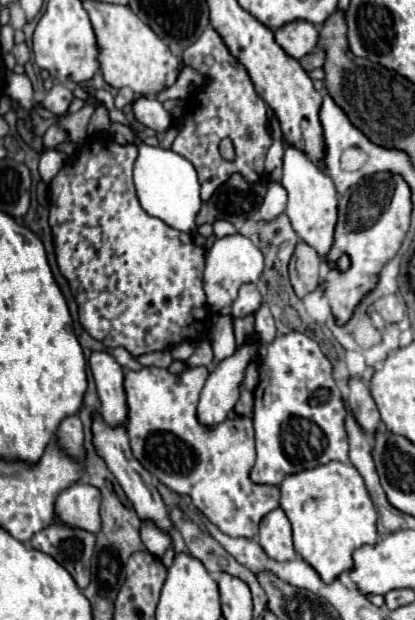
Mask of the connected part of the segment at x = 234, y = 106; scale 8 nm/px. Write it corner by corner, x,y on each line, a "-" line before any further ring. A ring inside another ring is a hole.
211,26
199,36
195,44
185,50
183,62
185,66
191,66
207,76
205,90
193,96
191,110
185,108
183,130
173,142
173,152
187,158
199,176
201,200
207,202
211,194
235,172
241,172
247,182
263,180
263,162
271,146
271,134
267,128
267,106
263,98
255,92
245,66
229,54
227,46
223,46
223,40
-
223,138
231,138
235,146
237,158
233,162
223,160
219,154
219,142

